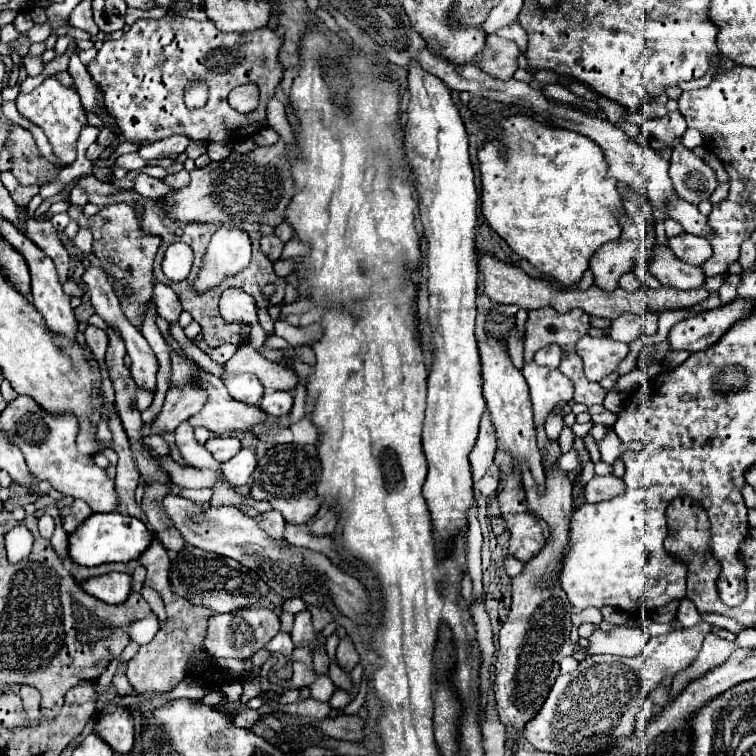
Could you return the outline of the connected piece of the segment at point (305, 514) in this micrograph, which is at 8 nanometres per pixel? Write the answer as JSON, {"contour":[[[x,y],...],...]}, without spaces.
{"contour":[[[277,444],[269,448],[257,462],[257,468],[253,472],[251,498],[267,500],[271,504],[271,510],[283,514],[285,522],[301,526],[307,524],[307,520],[313,518],[319,510],[319,500],[315,492],[319,476],[321,466],[313,444]]]}

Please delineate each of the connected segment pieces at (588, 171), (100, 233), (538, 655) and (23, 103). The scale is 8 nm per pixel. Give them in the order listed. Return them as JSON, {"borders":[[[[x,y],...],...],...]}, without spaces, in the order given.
{"borders":[[[[511,116],[511,118],[505,118],[501,120],[501,126],[503,126],[503,134],[499,136],[505,146],[509,148],[507,156],[499,156],[499,148],[497,148],[497,142],[489,142],[485,144],[481,150],[479,150],[479,170],[481,170],[481,210],[483,210],[483,216],[485,220],[489,222],[489,226],[509,244],[509,248],[519,254],[521,258],[529,260],[539,272],[543,272],[545,276],[553,278],[555,282],[559,282],[563,288],[571,288],[575,286],[583,272],[589,268],[589,260],[591,256],[597,252],[597,248],[601,248],[605,242],[611,242],[611,240],[617,240],[621,236],[621,224],[619,224],[619,216],[623,214],[623,198],[619,196],[615,184],[617,180],[615,178],[609,178],[607,176],[607,162],[605,162],[605,154],[603,150],[589,138],[585,138],[583,134],[577,134],[577,132],[569,132],[569,130],[563,130],[563,128],[547,128],[539,122],[535,122],[533,118],[527,118],[527,116]]],[[[119,203],[105,206],[95,216],[85,216],[81,212],[81,206],[71,206],[69,216],[73,220],[77,220],[79,226],[89,226],[91,228],[91,232],[93,232],[93,252],[101,260],[103,268],[113,278],[117,278],[119,282],[129,284],[133,296],[127,298],[125,302],[121,302],[121,308],[123,308],[125,316],[129,318],[129,322],[133,322],[133,326],[141,326],[139,306],[145,306],[151,300],[151,290],[153,290],[151,270],[153,270],[153,260],[155,260],[155,254],[157,254],[157,248],[159,248],[161,240],[157,236],[143,234],[143,230],[137,226],[135,210],[129,204]]],[[[547,442],[547,460],[555,466],[555,470],[547,476],[547,490],[543,494],[539,494],[535,488],[535,480],[531,478],[529,470],[527,468],[521,468],[523,472],[523,488],[525,488],[525,494],[527,494],[527,506],[529,510],[545,520],[549,524],[549,530],[551,530],[551,536],[545,544],[545,548],[533,558],[533,562],[527,562],[525,564],[525,570],[513,578],[513,602],[511,602],[511,612],[509,612],[509,618],[507,622],[503,624],[501,632],[499,632],[499,652],[497,652],[497,660],[495,660],[495,700],[497,700],[497,710],[499,710],[499,718],[501,718],[501,724],[507,728],[507,726],[513,726],[515,732],[517,732],[517,738],[521,736],[521,730],[525,730],[525,724],[529,720],[533,720],[537,716],[537,712],[541,710],[557,674],[559,674],[559,660],[563,656],[571,656],[575,652],[575,644],[571,642],[569,638],[569,632],[571,632],[571,602],[567,600],[565,592],[561,590],[559,584],[555,584],[553,580],[557,579],[563,568],[563,558],[565,558],[565,552],[569,550],[569,530],[571,530],[571,518],[573,518],[573,498],[571,498],[571,482],[567,480],[567,476],[557,468],[557,458],[559,458],[561,450],[559,450],[559,444],[557,442]]],[[[45,78],[43,84],[37,86],[31,94],[17,96],[17,110],[23,118],[27,118],[29,122],[33,122],[45,132],[53,148],[53,154],[57,158],[57,166],[63,168],[75,162],[75,156],[77,156],[75,142],[77,142],[81,128],[87,124],[87,118],[85,118],[79,94],[73,88],[65,88],[57,78]]]]}

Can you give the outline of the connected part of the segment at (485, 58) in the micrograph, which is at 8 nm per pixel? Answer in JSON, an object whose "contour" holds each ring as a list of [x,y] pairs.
{"contour":[[[489,34],[483,54],[479,56],[483,72],[499,78],[499,80],[509,80],[513,78],[521,50],[513,40],[499,38],[497,34]]]}

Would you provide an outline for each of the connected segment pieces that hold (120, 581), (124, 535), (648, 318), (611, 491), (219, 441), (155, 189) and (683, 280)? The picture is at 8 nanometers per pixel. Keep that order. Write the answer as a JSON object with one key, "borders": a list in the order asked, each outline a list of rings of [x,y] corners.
{"borders":[[[[109,572],[81,582],[83,590],[107,604],[123,604],[131,594],[133,578],[127,572]]],[[[119,512],[91,514],[73,534],[69,534],[69,556],[81,566],[99,566],[105,562],[129,562],[137,560],[147,546],[151,546],[155,532],[147,528],[145,522],[123,516]]],[[[647,310],[641,314],[641,320],[645,324],[645,330],[643,330],[645,334],[653,336],[657,332],[657,318],[659,318],[659,314],[653,314],[653,310]]],[[[593,476],[587,484],[585,484],[585,500],[587,502],[601,502],[601,500],[609,500],[617,494],[623,492],[623,480],[615,478],[615,476]]],[[[213,436],[205,442],[205,446],[209,448],[209,452],[213,454],[215,460],[231,460],[239,450],[241,450],[241,442],[239,438],[233,438],[233,436],[225,436],[225,438],[219,438],[219,436]]],[[[137,174],[133,180],[133,190],[145,198],[163,198],[171,190],[171,186],[163,184],[157,178],[151,178],[147,174]]],[[[667,244],[655,246],[651,274],[663,286],[673,286],[677,290],[695,290],[705,284],[705,276],[701,268],[685,264],[683,260],[677,260],[677,256],[671,252]]]]}

